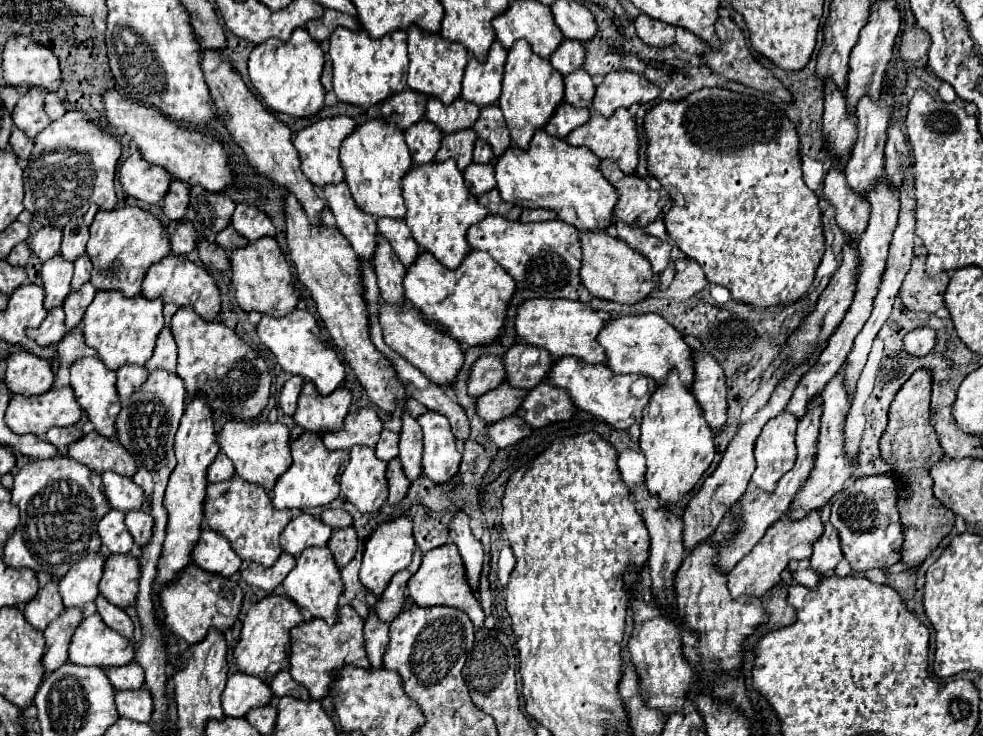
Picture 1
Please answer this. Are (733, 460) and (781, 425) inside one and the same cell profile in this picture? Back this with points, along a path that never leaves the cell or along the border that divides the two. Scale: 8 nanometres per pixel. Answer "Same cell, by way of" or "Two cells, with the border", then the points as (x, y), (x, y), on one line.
Two cells, with the border (750, 485), (752, 474), (757, 466), (754, 454), (756, 440), (762, 433), (762, 428), (768, 423), (768, 420), (779, 416), (785, 409)

